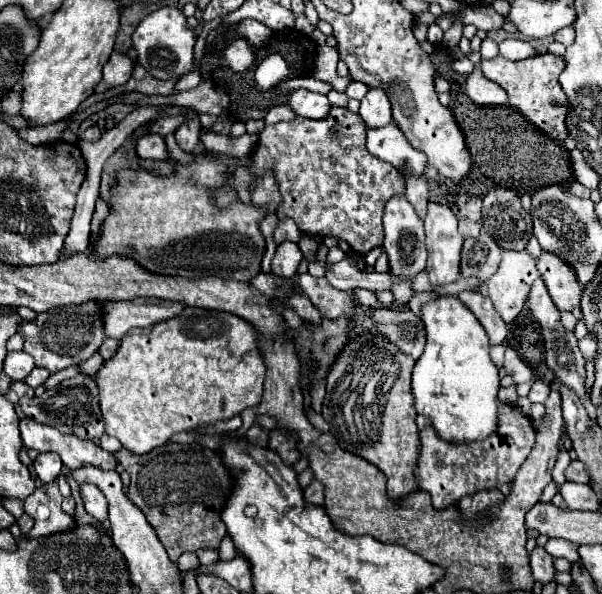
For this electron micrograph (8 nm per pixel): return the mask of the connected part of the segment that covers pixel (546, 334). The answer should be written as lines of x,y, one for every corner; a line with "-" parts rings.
542,279
534,281
532,289
530,289
530,297
528,297
528,309
532,313
532,317
538,321
540,325
540,331
542,331
542,337
544,337
544,349
546,349
546,363
548,367
556,373
556,379
560,383
564,383
566,387
570,387
576,395
580,395
582,399
586,399
584,395
584,357
578,349
578,339
574,337
574,333
566,331
560,323
560,311
556,309
546,285

